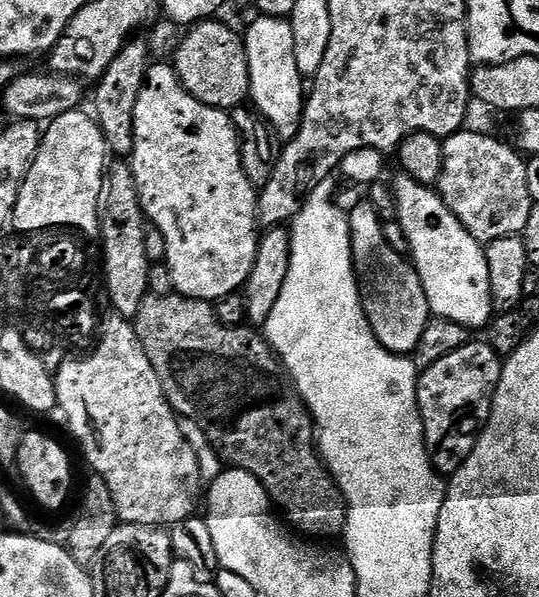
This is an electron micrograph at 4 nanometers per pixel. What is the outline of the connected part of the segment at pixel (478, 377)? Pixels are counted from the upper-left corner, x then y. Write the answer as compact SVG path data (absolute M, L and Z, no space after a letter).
M471 341L460 349L440 357L432 366L425 368L418 377L418 415L420 416L420 434L426 444L426 453L435 472L443 477L455 475L472 453L475 438L483 426L490 401L494 398L494 389L502 376L503 360L485 341Z

